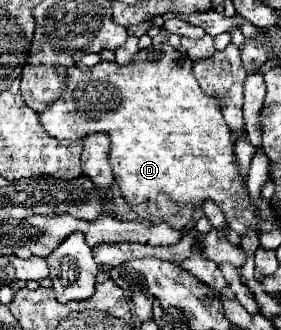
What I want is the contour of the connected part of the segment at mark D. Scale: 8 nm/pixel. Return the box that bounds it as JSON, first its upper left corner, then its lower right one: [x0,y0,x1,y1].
[40,47,260,235]

